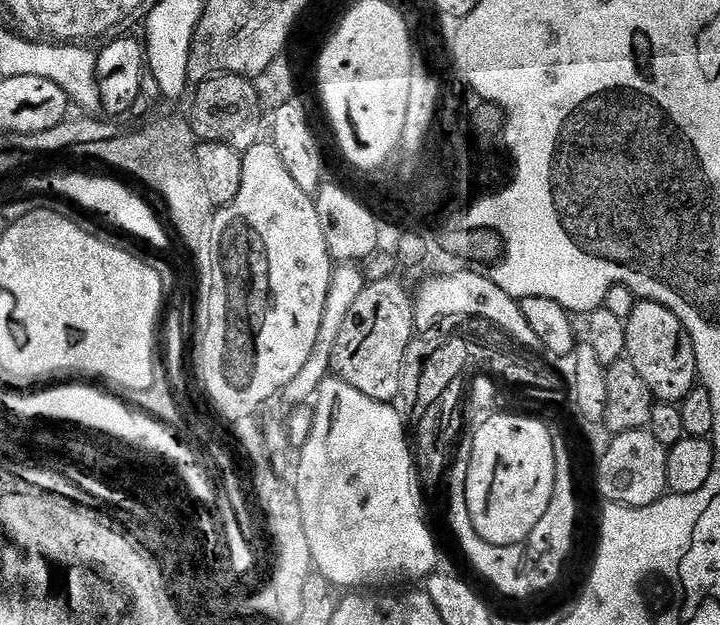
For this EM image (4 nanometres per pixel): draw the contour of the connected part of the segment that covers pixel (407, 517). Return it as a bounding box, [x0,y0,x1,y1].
[294,374,438,590]

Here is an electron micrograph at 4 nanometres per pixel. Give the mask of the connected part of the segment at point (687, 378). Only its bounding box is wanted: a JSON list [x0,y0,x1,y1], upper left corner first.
[626,300,697,404]

